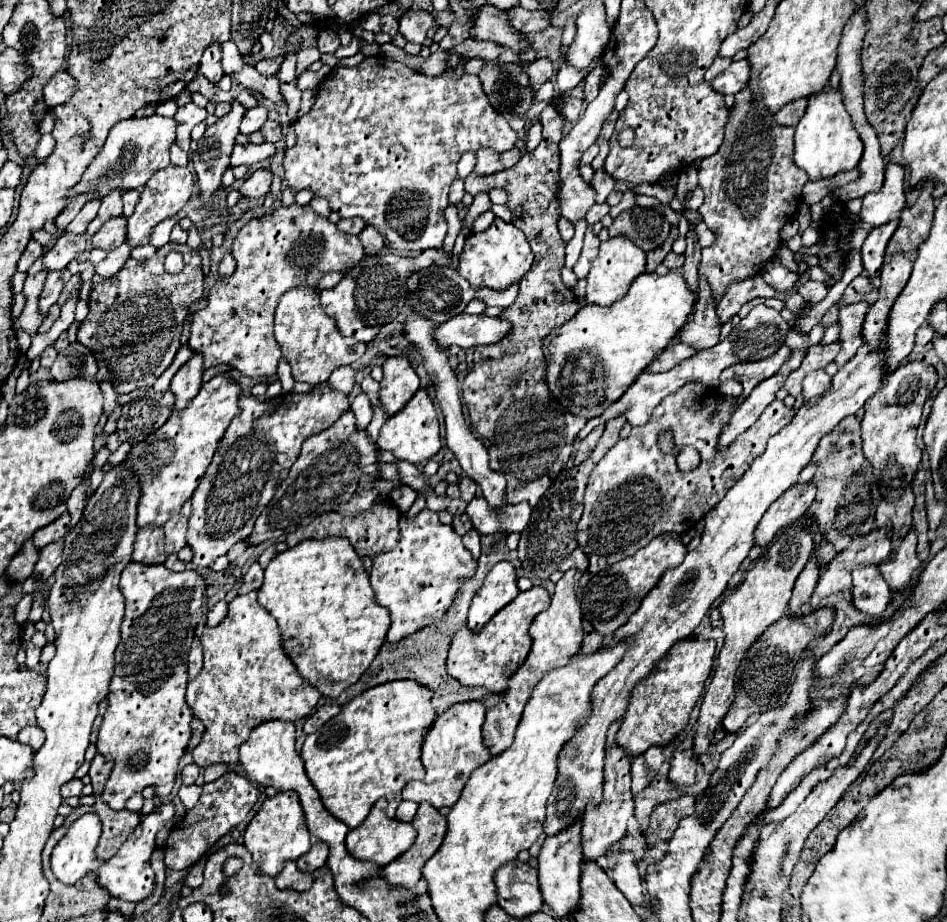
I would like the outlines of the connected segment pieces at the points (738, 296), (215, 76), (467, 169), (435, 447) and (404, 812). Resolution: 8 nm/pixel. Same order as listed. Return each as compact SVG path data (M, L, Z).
M760 276L754 278L744 278L744 280L736 280L734 284L728 286L728 290L724 292L720 304L718 304L718 316L720 322L724 324L726 320L730 320L732 316L738 314L738 310L754 300L754 298L778 298L782 302L786 302L786 294L774 290L772 286L768 286Z
M212 44L202 56L202 62L200 62L200 68L198 68L200 74L206 76L210 82L218 82L224 76L220 60L222 60L222 46Z
M476 154L462 156L460 162L458 162L458 176L460 178L466 178L474 170L474 166L476 166Z
M418 390L414 394L414 398L400 412L396 412L392 418L388 418L386 424L382 426L380 438L378 438L380 450L388 450L398 460L406 460L412 464L430 460L434 454L438 454L440 446L442 446L440 444L440 424L438 424L438 416L436 416L436 408L426 390Z
M400 802L400 806L398 806L400 820L412 820L414 814L416 814L416 810L418 810L418 806L420 804L416 804L416 802Z

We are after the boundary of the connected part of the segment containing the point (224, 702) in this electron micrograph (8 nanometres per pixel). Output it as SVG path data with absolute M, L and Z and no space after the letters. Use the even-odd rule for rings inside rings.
M248 592L244 596L236 596L228 604L228 616L222 624L216 628L204 628L204 634L200 636L204 646L204 666L202 672L188 684L186 702L192 708L194 716L202 720L204 724L204 736L200 744L194 748L194 764L200 768L206 768L210 764L238 764L238 750L248 740L250 732L260 724L268 720L286 720L296 722L300 718L308 718L322 694L308 684L292 664L292 660L286 656L280 630L276 620L258 604L258 592Z

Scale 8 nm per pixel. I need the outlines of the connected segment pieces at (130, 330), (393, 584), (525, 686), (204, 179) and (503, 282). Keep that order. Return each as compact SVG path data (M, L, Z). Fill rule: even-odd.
M166 244L162 246L152 258L138 262L128 260L126 266L114 278L100 278L98 274L92 278L92 292L90 292L90 312L78 330L78 342L88 346L98 362L96 380L110 380L118 394L128 394L142 386L152 386L158 376L172 364L178 348L180 348L180 334L182 324L188 314L188 306L202 298L204 294L204 274L202 274L202 258L196 250L190 250L186 244ZM170 250L176 250L184 258L184 268L178 274L168 274L164 270L164 258Z
M424 508L412 520L404 514L406 512L400 512L400 542L396 548L376 554L370 570L376 600L386 606L392 616L388 642L400 642L406 636L442 620L460 586L472 578L478 568L478 562L464 548L462 538L452 526L442 524L436 512Z
M570 568L558 580L550 608L540 612L530 626L530 636L534 640L532 642L532 654L528 654L524 666L520 666L520 670L512 676L508 694L502 694L500 704L486 712L482 736L484 736L484 744L490 750L490 756L502 754L512 744L516 726L518 726L522 712L524 712L524 706L526 706L528 698L532 696L534 686L544 678L544 674L558 668L558 666L566 666L568 660L572 656L576 656L582 648L582 636L584 636L584 632L582 632L582 610L580 610L580 602L576 598L576 592L574 592L574 574L576 574L576 568Z
M232 100L232 110L226 116L218 118L212 126L208 126L204 136L198 140L198 148L192 154L192 162L194 162L194 170L198 172L198 186L202 188L200 200L204 200L204 202L210 202L212 196L216 196L220 192L220 178L222 178L224 170L228 168L228 160L230 160L232 148L236 144L236 136L240 134L238 128L240 128L244 114L246 114L246 108L242 104L238 104L236 100Z
M500 218L492 222L492 226L484 232L472 232L466 236L466 246L460 256L458 274L470 282L474 290L478 288L492 288L492 290L506 290L512 284L518 284L526 270L532 266L534 254L522 230L514 224L508 224Z

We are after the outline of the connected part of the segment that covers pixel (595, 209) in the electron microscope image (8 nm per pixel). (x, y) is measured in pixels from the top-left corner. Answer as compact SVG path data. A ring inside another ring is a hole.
M594 204L594 206L588 210L588 214L586 214L588 226L594 226L596 222L600 222L600 218L608 214L608 210L610 210L608 204Z

